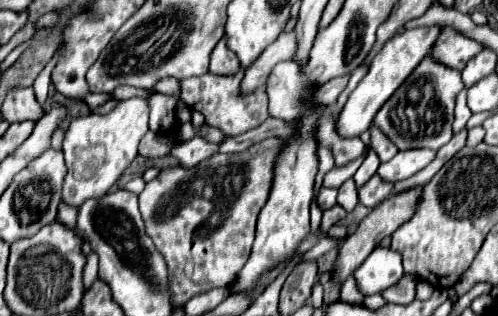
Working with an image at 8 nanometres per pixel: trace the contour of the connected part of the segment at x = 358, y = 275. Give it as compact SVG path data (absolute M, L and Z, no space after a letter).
M376 248L364 260L364 264L360 264L354 270L352 276L356 280L358 290L364 296L380 294L386 288L398 284L400 278L404 276L404 272L402 272L402 258L400 258L398 252L394 252L390 248Z

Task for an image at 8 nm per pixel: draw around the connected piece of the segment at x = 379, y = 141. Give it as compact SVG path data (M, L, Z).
M372 124L370 126L370 136L372 136L372 142L370 142L370 148L378 154L380 162L388 162L390 158L396 156L396 146L392 146L392 142L388 138L384 138L384 134L380 134L380 130Z

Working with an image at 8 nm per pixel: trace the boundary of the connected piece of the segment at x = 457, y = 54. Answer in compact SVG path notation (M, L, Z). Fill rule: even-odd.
M444 28L440 38L436 40L436 46L432 50L432 58L438 64L444 64L454 70L462 70L464 64L476 56L482 50L482 46L470 38L464 38L458 30Z

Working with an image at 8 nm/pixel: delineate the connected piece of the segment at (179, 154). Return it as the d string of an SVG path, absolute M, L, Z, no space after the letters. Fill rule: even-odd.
M194 136L188 142L180 142L172 148L172 156L178 158L178 162L186 168L194 168L196 164L208 160L210 156L214 156L218 152L216 144L210 144L208 140L204 140L202 136Z

